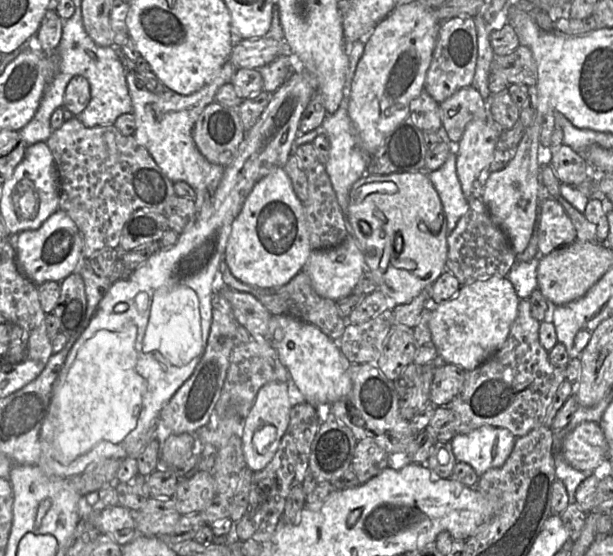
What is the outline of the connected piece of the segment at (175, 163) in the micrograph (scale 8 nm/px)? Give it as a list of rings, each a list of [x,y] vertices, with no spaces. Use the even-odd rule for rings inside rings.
[[[227,60],[215,76],[199,91],[191,95],[181,95],[170,88],[164,88],[160,94],[147,90],[140,90],[136,87],[135,77],[126,71],[126,81],[132,100],[132,113],[135,117],[136,130],[135,140],[144,146],[153,157],[160,169],[174,183],[177,181],[186,182],[194,190],[199,183],[205,183],[214,195],[225,167],[210,163],[197,149],[192,138],[192,129],[204,108],[215,102],[215,95],[218,89],[230,83],[237,69],[231,61]]]

